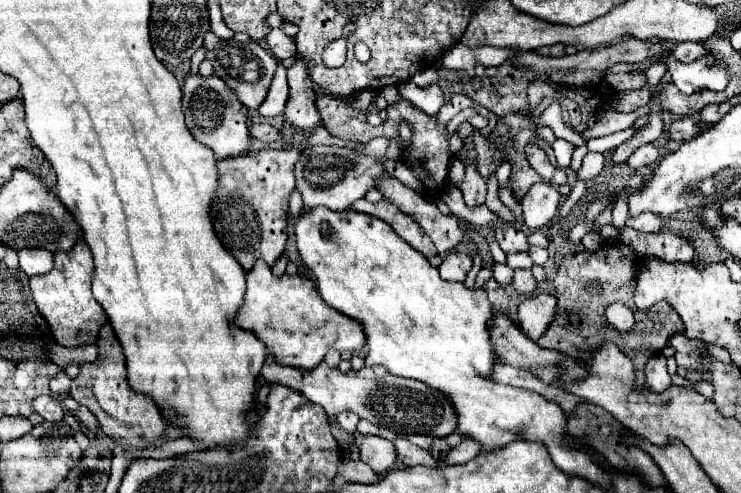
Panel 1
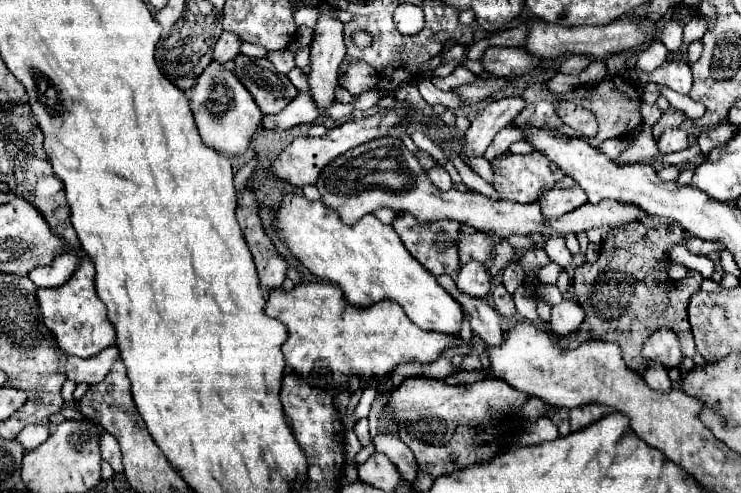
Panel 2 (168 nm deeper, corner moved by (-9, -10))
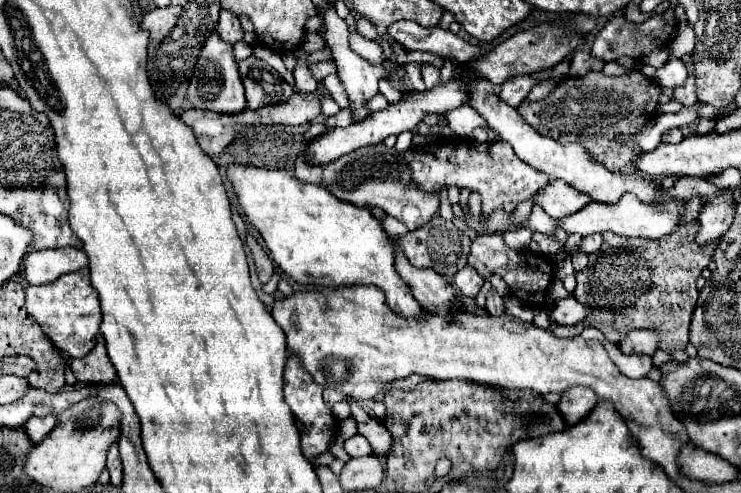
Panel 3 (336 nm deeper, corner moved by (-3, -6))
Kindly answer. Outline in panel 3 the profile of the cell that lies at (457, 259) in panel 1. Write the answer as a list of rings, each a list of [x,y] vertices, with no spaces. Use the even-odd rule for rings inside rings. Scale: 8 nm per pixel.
[[[465,265],[461,271],[457,271],[455,285],[461,291],[461,295],[475,297],[483,285],[483,277],[471,265]]]

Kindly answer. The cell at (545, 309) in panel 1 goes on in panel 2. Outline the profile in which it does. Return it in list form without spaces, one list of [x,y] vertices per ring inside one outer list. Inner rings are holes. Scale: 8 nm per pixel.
[[[563,299],[551,309],[551,325],[559,337],[573,333],[585,319],[585,311],[579,303]]]

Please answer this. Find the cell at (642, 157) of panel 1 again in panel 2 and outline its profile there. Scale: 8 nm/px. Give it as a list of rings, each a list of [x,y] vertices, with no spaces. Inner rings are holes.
[[[675,127],[675,129],[667,129],[661,139],[657,141],[659,145],[659,151],[661,153],[673,153],[673,151],[683,151],[689,147],[689,137],[687,137],[687,131],[681,129],[681,127]]]

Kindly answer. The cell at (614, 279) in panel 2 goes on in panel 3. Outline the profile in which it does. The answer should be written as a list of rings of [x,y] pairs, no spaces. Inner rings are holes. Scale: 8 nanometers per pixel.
[[[699,222],[680,225],[677,231],[661,239],[625,237],[603,233],[603,245],[597,253],[589,255],[589,263],[583,271],[575,273],[577,287],[573,297],[589,307],[589,315],[577,327],[555,325],[557,337],[575,337],[585,327],[597,327],[611,343],[621,343],[625,335],[635,329],[659,329],[659,347],[667,353],[685,349],[689,343],[689,323],[695,309],[699,291],[695,287],[697,277],[713,259],[715,243],[697,245],[695,233]]]

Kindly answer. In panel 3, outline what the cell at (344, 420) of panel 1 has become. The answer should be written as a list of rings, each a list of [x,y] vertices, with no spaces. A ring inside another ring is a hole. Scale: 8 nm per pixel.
[[[357,433],[357,435],[353,435],[353,437],[349,437],[349,439],[345,441],[345,451],[347,451],[351,457],[361,457],[361,455],[365,455],[365,453],[369,455],[369,453],[371,453],[371,447],[369,447],[367,439]]]

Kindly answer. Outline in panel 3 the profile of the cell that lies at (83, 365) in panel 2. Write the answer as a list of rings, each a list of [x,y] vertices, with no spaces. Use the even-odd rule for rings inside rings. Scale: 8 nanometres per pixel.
[[[97,335],[97,345],[93,351],[81,359],[69,359],[69,367],[75,373],[77,381],[93,385],[93,383],[107,383],[117,379],[117,371],[105,351],[103,335]]]

